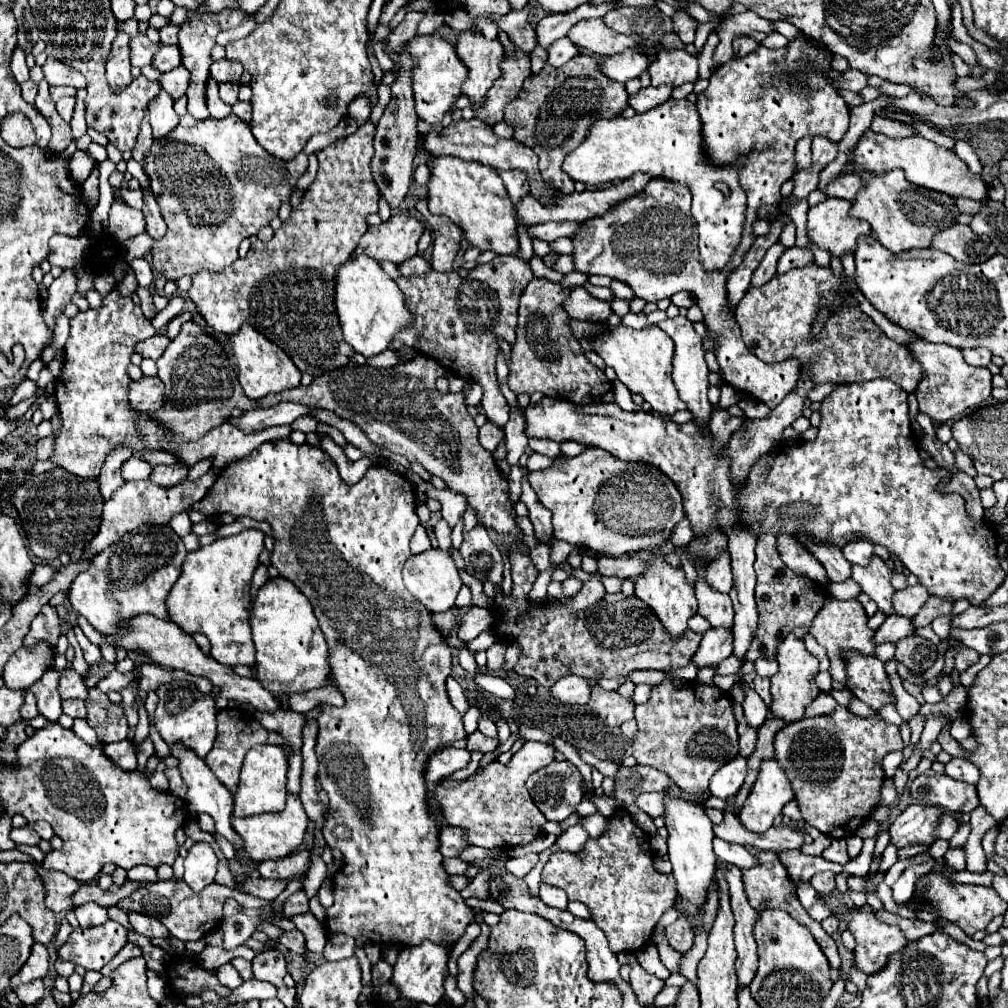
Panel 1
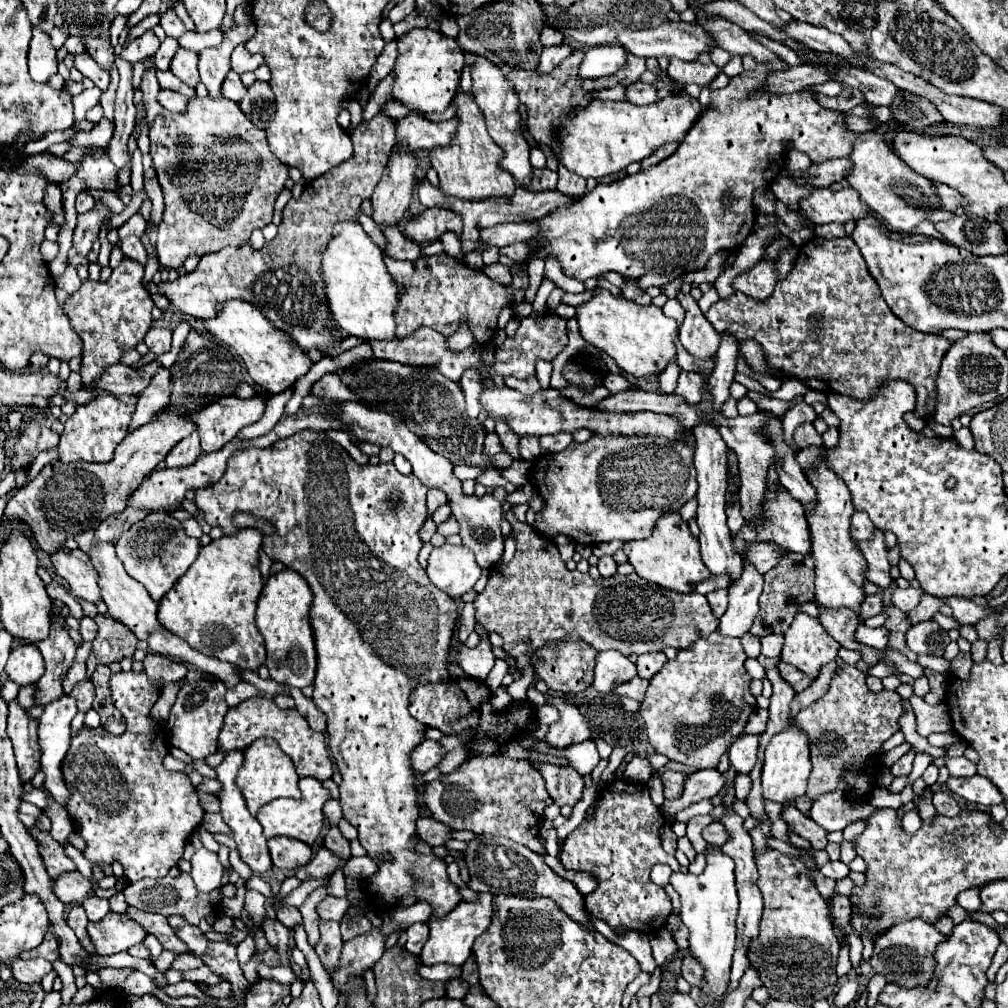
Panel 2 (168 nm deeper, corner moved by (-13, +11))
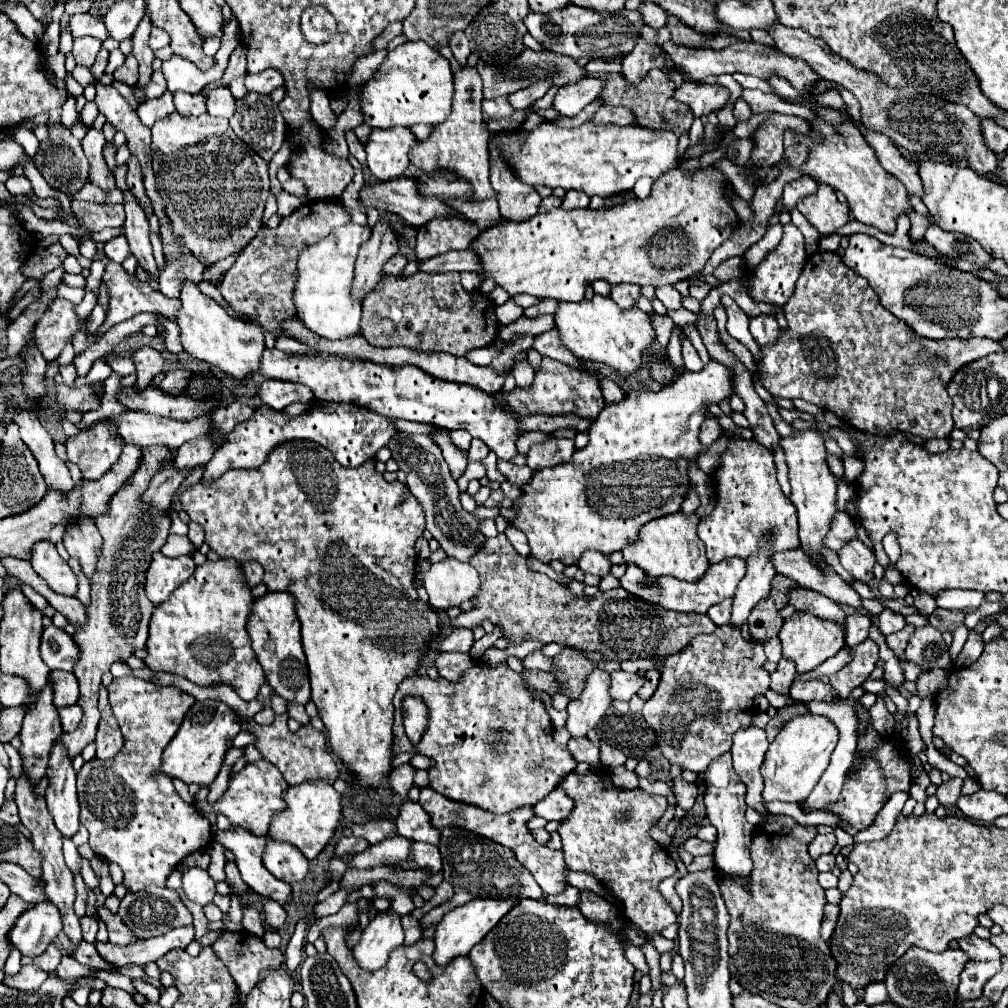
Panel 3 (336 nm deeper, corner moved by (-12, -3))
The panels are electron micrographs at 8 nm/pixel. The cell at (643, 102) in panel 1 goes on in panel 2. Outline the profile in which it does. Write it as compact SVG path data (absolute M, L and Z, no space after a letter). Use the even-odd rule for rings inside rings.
M636 82L636 84L628 86L626 92L628 92L628 102L638 104L638 106L652 104L652 102L658 100L658 90L656 90L656 86L646 84L646 82Z

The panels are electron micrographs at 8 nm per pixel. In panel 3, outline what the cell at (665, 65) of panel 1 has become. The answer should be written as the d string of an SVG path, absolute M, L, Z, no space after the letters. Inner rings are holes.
M683 82L681 88L675 92L675 100L687 104L691 112L701 118L709 116L711 112L719 112L729 102L729 90L719 84L695 84Z

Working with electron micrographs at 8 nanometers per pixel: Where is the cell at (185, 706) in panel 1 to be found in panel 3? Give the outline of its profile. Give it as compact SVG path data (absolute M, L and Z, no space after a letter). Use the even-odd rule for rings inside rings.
M205 700L205 702L193 704L193 708L191 708L191 712L187 712L179 732L165 748L159 772L169 778L183 780L185 784L209 786L221 770L223 758L227 752L227 740L235 738L239 734L239 730L241 730L239 716L227 704L217 702L217 700Z

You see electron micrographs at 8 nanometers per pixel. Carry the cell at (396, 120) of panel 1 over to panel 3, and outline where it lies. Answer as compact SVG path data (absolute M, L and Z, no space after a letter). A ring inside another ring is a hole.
M377 224L371 238L359 248L355 262L355 278L351 286L351 298L355 302L363 302L363 298L379 284L379 280L383 278L383 264L391 256L395 256L397 250L397 234L385 224Z

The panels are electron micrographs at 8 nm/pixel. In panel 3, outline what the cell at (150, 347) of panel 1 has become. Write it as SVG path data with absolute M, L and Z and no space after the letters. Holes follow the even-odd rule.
M143 346L139 348L133 356L133 362L135 362L135 372L137 379L135 384L138 388L147 387L153 378L163 372L163 358L157 350L149 348L149 346Z

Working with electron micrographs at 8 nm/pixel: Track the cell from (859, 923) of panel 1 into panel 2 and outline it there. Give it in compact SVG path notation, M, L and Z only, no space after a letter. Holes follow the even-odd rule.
M922 918L898 922L890 926L886 932L878 934L876 946L870 958L870 966L874 968L876 974L882 974L888 982L896 982L902 986L926 984L928 980L932 980L932 970L934 970L932 950L936 948L936 942L942 942L942 938L944 936Z

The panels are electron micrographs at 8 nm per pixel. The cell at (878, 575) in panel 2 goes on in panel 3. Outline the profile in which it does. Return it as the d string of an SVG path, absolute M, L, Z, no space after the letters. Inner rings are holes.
M851 538L841 550L839 558L843 568L859 582L869 584L873 580L873 566L875 566L875 556L873 552L857 538Z

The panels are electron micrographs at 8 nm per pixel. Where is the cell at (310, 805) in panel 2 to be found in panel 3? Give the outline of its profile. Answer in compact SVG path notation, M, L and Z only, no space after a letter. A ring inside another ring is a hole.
M311 780L311 782L297 784L293 788L287 788L283 796L291 796L291 800L287 800L285 810L273 816L269 838L291 842L301 850L301 854L307 860L313 860L329 844L335 830L341 826L341 818L343 818L341 794L325 780Z

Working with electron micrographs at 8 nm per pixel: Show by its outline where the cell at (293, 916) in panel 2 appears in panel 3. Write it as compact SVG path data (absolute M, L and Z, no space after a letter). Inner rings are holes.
M263 900L263 914L267 924L271 924L273 928L281 928L281 924L285 922L285 910L279 908L279 904L275 904L273 900Z

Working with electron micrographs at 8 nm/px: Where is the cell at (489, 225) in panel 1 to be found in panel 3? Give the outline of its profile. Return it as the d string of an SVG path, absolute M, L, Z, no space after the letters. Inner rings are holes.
M463 66L459 72L453 74L453 84L455 84L455 94L453 94L453 110L449 118L437 126L433 126L433 132L429 136L429 142L435 146L415 146L409 152L409 160L413 166L417 166L423 172L431 172L435 168L447 168L463 176L473 184L473 198L475 200L485 200L493 198L495 192L491 192L489 184L489 136L491 132L487 130L487 118L481 110L481 76L477 74L475 68Z

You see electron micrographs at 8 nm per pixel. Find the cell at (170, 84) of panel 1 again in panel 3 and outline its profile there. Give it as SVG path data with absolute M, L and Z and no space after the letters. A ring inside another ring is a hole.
M171 56L169 60L163 62L163 74L167 80L167 88L169 92L187 92L187 94L199 94L203 90L203 86L221 80L223 72L225 72L225 64L215 64L213 68L209 68L207 72L201 72L199 68L195 68L195 64L191 64L189 60L181 58L181 56Z

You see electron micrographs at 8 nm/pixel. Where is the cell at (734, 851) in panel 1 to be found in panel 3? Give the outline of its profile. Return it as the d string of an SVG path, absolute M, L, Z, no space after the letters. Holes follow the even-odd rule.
M687 838L683 848L691 854L691 856L705 856L705 854L711 854L711 844L699 840L699 838Z

